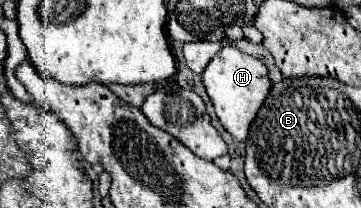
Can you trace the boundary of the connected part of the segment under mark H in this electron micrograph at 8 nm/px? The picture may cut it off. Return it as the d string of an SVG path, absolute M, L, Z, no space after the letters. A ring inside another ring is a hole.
M223 47L205 67L201 81L215 107L215 115L219 117L225 131L235 141L245 141L247 133L249 133L249 125L255 119L257 111L261 109L261 105L271 89L267 67L259 59L239 51L237 47Z

